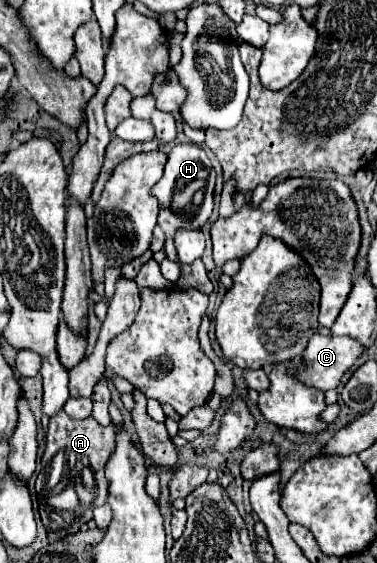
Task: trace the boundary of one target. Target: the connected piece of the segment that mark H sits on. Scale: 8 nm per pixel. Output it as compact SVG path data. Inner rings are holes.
M176 144L168 154L164 176L152 188L152 196L156 196L156 200L160 202L158 226L162 228L166 238L174 238L176 230L202 228L208 222L214 208L214 198L212 198L214 196L214 170L204 148L196 144ZM198 190L204 192L202 194L204 200L198 208L192 208L192 198Z

